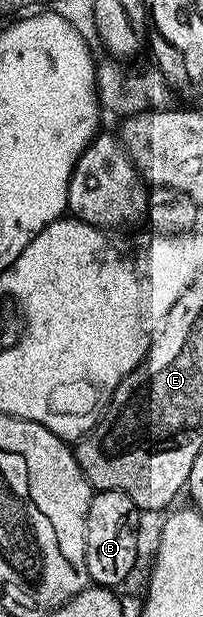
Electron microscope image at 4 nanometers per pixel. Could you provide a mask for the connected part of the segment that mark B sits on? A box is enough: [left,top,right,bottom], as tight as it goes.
[87,491,137,589]

